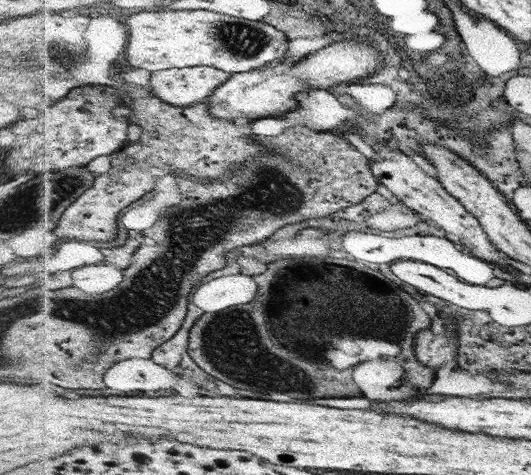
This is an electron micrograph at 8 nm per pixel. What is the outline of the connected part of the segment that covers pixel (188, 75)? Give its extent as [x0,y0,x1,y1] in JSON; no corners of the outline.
[150,66,233,107]

